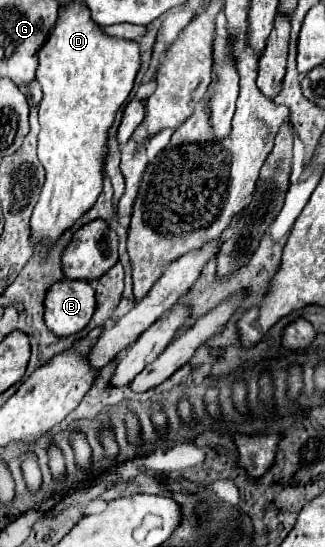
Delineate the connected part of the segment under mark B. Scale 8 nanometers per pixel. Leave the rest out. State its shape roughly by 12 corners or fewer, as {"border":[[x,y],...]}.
{"border":[[60,281],[46,297],[56,337],[82,331],[94,311],[88,281]]}

